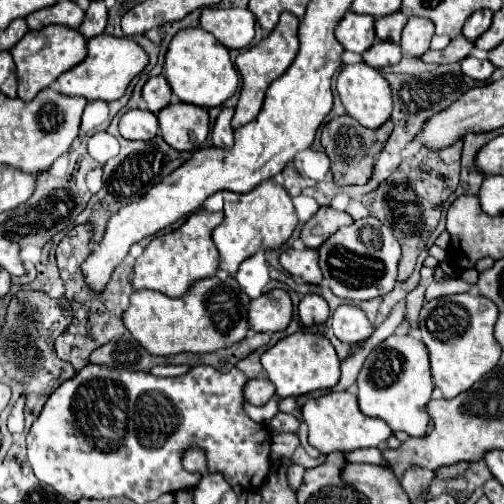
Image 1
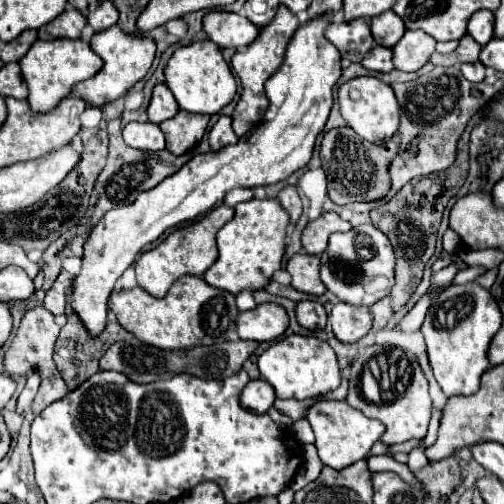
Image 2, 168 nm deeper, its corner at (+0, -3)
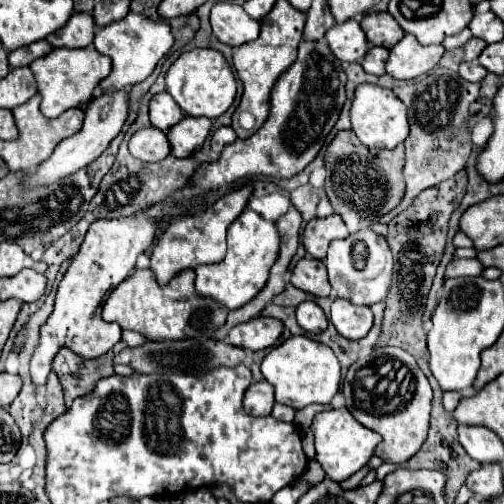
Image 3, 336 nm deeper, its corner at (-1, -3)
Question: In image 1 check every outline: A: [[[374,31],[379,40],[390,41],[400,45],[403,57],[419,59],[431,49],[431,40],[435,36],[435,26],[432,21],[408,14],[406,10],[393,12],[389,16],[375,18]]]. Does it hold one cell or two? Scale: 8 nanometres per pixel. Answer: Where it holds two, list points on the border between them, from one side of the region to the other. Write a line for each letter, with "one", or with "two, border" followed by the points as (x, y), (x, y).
A: two, border (408, 14), (400, 34), (399, 44)

